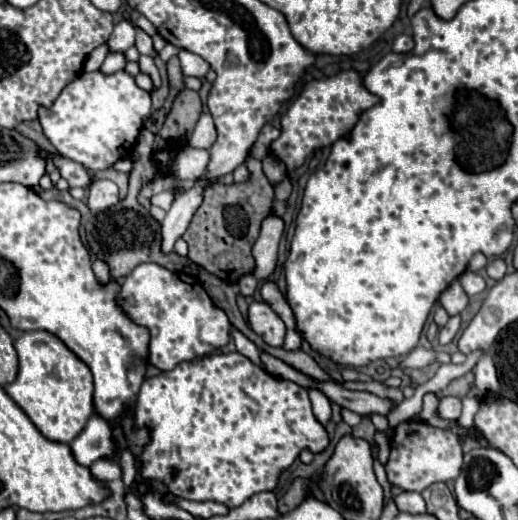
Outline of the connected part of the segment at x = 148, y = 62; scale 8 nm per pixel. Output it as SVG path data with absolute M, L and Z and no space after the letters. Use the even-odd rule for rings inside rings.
M140 55L138 63L140 63L140 71L148 73L154 79L154 87L158 87L160 85L160 75L158 75L158 69L154 65L154 59L150 55Z

